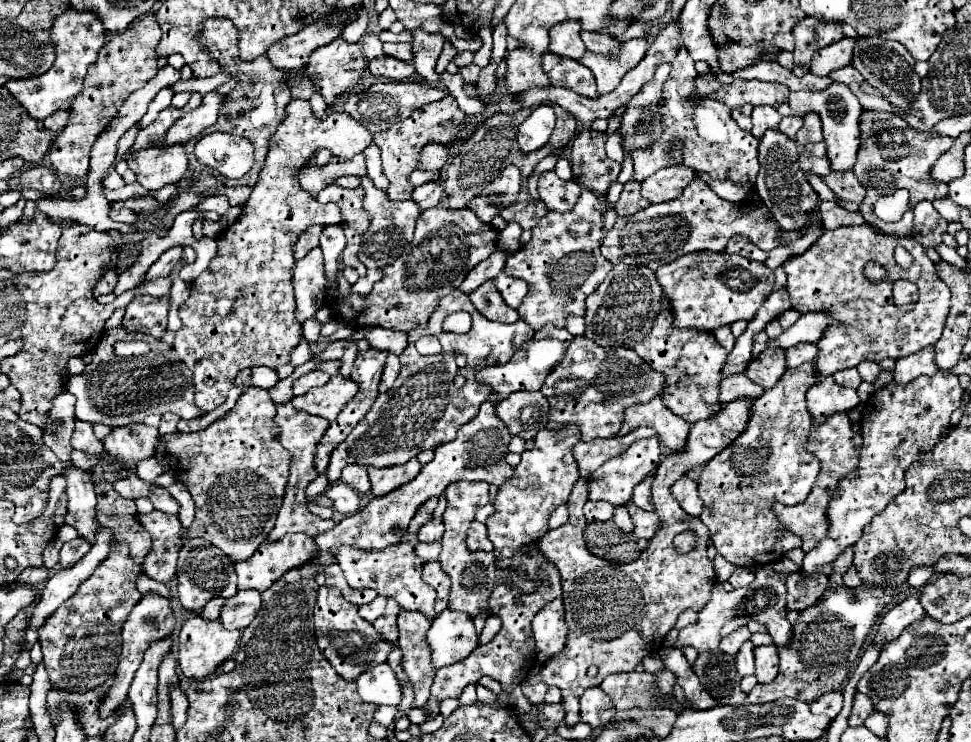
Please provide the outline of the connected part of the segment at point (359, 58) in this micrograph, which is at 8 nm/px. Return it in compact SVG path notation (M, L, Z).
M337 37L331 45L315 49L307 75L315 81L315 91L331 105L337 95L359 83L365 69L365 57L359 43L349 43Z

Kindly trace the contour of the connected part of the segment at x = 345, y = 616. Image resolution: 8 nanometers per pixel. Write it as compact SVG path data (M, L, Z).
M319 587L317 591L315 635L321 653L335 667L335 671L347 681L359 677L363 669L371 669L371 665L377 665L379 661L387 661L387 653L393 649L393 643L385 643L383 637L373 629L373 625L357 615L357 605L345 601L339 589L331 589L331 587Z

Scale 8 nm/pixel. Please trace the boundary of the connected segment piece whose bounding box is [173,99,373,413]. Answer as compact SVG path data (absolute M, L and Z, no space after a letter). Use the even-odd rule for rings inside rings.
M293 99L287 105L287 117L277 127L277 133L271 137L269 153L265 167L259 173L259 181L253 187L249 201L243 205L243 217L227 231L223 231L217 239L217 255L211 265L193 281L191 295L179 307L179 317L183 321L181 331L175 335L175 353L179 359L191 369L193 373L193 387L195 387L195 405L209 413L219 407L227 399L227 391L233 385L233 377L243 367L257 367L267 365L279 369L289 361L291 349L301 339L301 325L293 317L295 297L291 289L291 269L293 261L293 245L295 237L313 223L321 225L337 225L341 223L341 211L335 203L321 205L309 193L299 187L297 171L309 161L309 157L317 149L329 149L333 155L350 159L361 153L373 141L371 133L357 123L347 113L333 113L327 119L317 119L311 111L309 99Z

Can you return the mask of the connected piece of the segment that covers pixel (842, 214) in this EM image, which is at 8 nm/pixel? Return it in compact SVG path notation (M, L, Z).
M821 201L819 217L825 229L837 229L843 225L863 225L865 219L859 211L847 211L833 201Z

